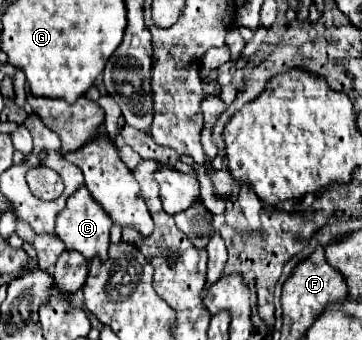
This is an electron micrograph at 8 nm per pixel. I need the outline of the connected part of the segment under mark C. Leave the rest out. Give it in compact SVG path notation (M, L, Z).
M83 185L73 195L69 195L65 209L57 217L55 231L57 231L57 237L65 243L65 249L75 249L75 251L83 253L85 259L89 259L89 261L93 257L101 257L105 261L107 249L109 249L111 225L113 225L113 221L109 219L109 215L105 215L105 211L101 211L101 205L89 195L89 191L85 191L85 185Z

